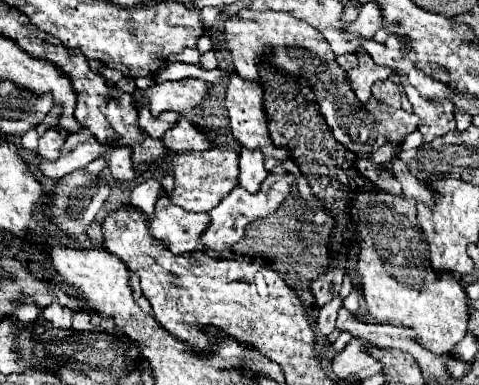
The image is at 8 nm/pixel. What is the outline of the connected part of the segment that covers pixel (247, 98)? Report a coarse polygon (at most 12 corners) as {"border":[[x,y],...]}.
{"border":[[232,73],[226,89],[232,133],[266,155],[266,169],[288,159],[270,143],[262,87]]}

